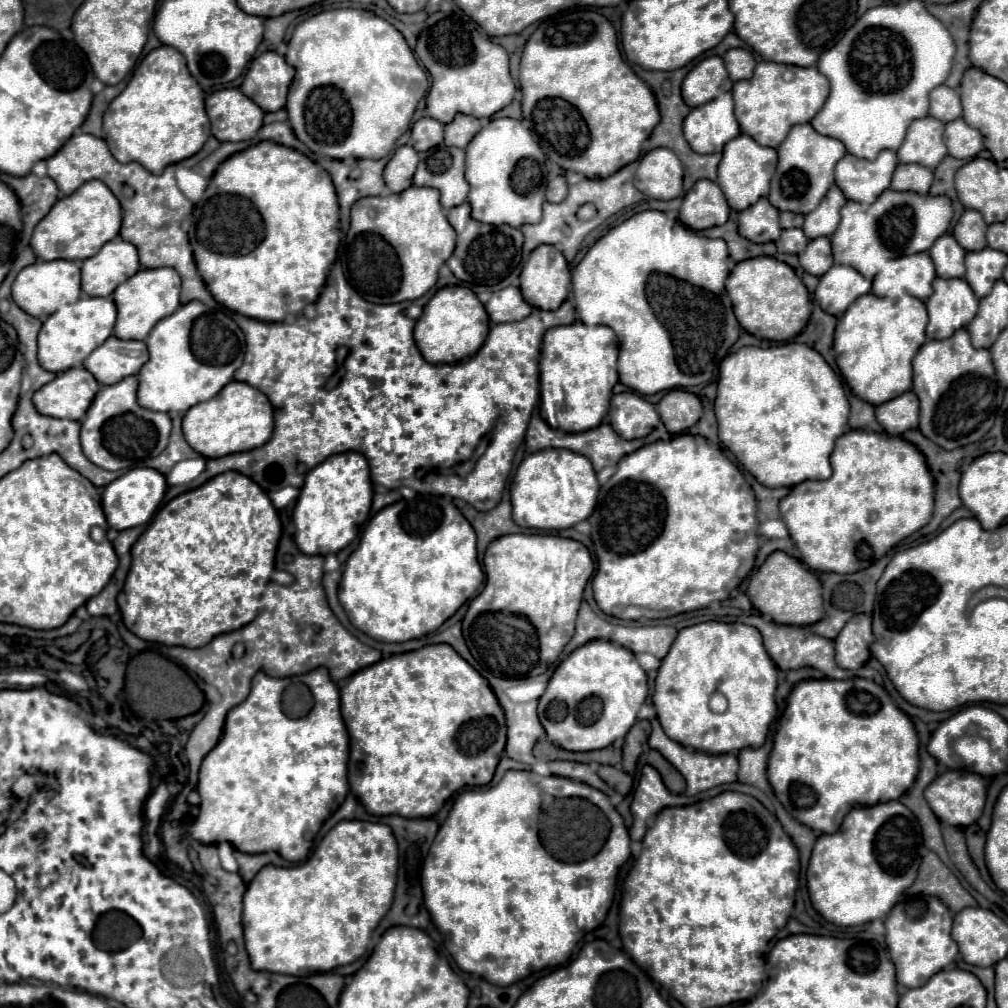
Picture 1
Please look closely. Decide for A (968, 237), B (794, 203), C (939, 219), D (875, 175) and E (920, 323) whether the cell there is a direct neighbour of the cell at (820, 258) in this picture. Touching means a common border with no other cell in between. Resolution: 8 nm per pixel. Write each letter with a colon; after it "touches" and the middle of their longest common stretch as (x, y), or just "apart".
A: apart
B: apart
C: touches (831, 250)
D: apart
E: apart

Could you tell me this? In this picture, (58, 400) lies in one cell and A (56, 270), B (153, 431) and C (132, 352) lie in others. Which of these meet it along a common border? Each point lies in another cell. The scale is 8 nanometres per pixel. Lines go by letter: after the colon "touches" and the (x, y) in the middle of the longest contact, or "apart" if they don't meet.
A: apart
B: touches (91, 401)
C: touches (91, 374)

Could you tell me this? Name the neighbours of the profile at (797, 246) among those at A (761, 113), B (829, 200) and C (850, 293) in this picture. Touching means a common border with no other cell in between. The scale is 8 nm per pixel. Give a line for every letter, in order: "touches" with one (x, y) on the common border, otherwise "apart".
A: apart
B: touches (805, 234)
C: apart

